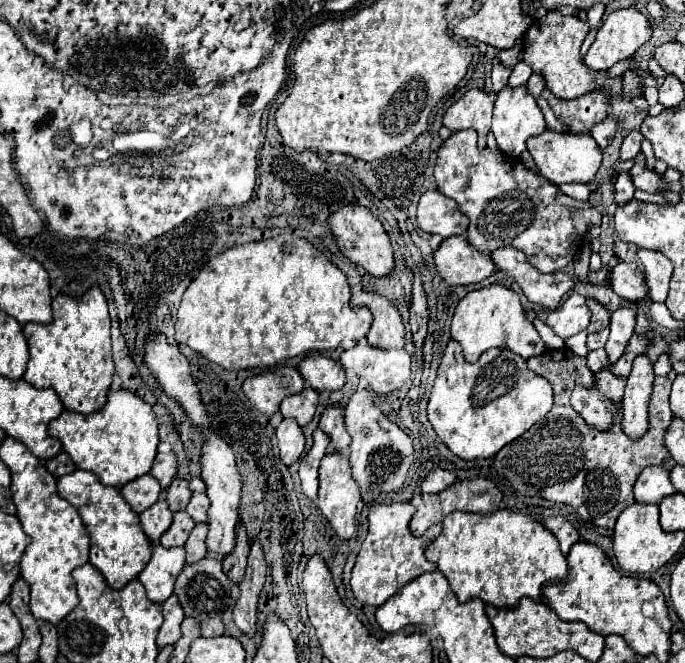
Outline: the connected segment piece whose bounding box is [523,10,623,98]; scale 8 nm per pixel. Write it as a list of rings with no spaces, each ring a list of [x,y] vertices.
[[[557,10],[547,12],[545,18],[535,20],[523,36],[523,62],[527,62],[533,72],[543,74],[549,92],[559,98],[579,98],[583,94],[605,90],[611,98],[623,96],[623,76],[609,76],[609,72],[595,72],[583,64],[581,44],[589,32],[587,20],[579,16],[563,16]]]

